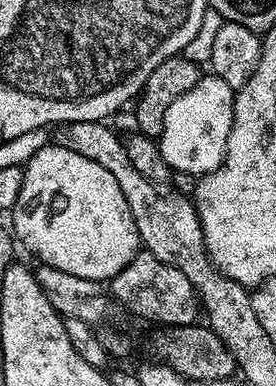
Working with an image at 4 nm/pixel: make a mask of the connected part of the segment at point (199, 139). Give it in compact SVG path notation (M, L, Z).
M206 73L192 85L192 89L188 89L188 93L176 97L176 101L168 105L168 113L164 113L164 129L156 142L171 172L183 171L201 177L222 164L228 133L232 133L235 94L235 88L220 81L220 77Z

